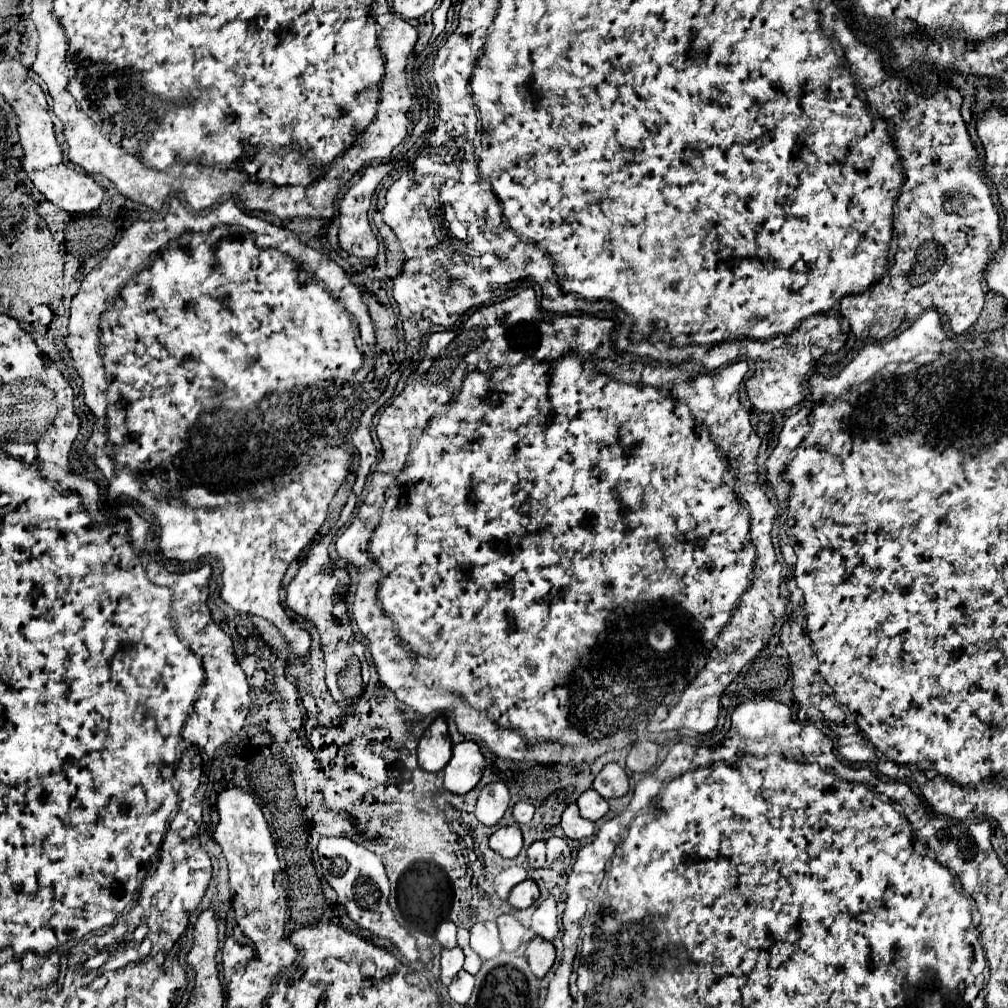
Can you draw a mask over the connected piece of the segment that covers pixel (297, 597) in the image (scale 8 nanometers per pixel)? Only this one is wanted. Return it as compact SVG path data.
M327 535L325 541L317 543L307 559L303 561L303 565L299 567L299 573L295 575L295 579L289 583L287 587L287 607L293 609L299 617L303 617L305 621L309 621L321 637L321 649L324 653L325 661L325 682L329 692L336 702L351 705L359 695L343 695L343 689L339 687L339 675L341 671L351 663L351 659L357 659L361 663L361 675L363 678L363 686L366 687L370 679L370 667L364 656L365 647L360 641L355 639L355 633L349 625L349 617L347 617L347 605L345 601L333 601L333 595L341 593L347 587L347 571L339 569L331 563L329 553L327 553L327 545L331 543L333 535Z

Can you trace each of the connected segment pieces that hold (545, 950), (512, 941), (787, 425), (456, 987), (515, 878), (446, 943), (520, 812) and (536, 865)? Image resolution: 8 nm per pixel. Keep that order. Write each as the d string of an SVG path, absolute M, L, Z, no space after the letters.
M533 937L529 941L525 955L529 959L529 967L531 967L533 975L537 975L539 979L545 977L547 971L555 963L555 947L553 947L553 943L549 943L549 941L541 939L541 937Z
M501 915L497 919L497 927L499 927L499 933L501 933L501 945L503 945L503 951L517 951L517 947L521 945L521 939L523 939L523 925L513 917L513 915Z
M791 415L791 417L787 417L785 423L783 423L783 429L781 429L781 433L779 433L779 443L777 443L777 447L785 447L785 449L793 451L803 437L805 437L805 433L797 431L797 415Z
M459 971L449 985L449 997L455 1003L465 1005L471 997L471 991L473 991L473 977L467 971Z
M509 867L505 871L501 871L497 877L495 877L495 891L501 899L507 899L509 897L509 891L511 887L515 887L517 883L525 881L527 879L527 871L523 867Z
M445 921L445 923L441 923L441 927L437 931L437 941L441 943L443 949L451 949L457 945L455 935L457 935L457 927L451 921Z
M515 803L513 807L513 819L517 825L523 825L523 823L529 823L533 819L533 805L531 803Z
M535 841L527 849L527 857L529 857L529 865L533 869L541 869L545 865L545 841Z

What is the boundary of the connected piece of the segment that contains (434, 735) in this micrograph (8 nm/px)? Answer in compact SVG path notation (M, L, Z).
M437 717L427 731L423 733L419 747L417 747L417 755L419 755L419 765L425 771L441 771L449 759L451 759L451 739L447 733L447 723L443 717Z

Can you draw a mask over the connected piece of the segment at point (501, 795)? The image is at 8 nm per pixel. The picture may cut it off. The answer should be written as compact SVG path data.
M489 783L479 793L479 801L477 801L477 807L475 807L475 817L483 825L493 827L505 815L507 807L509 807L509 789L507 789L507 785Z

